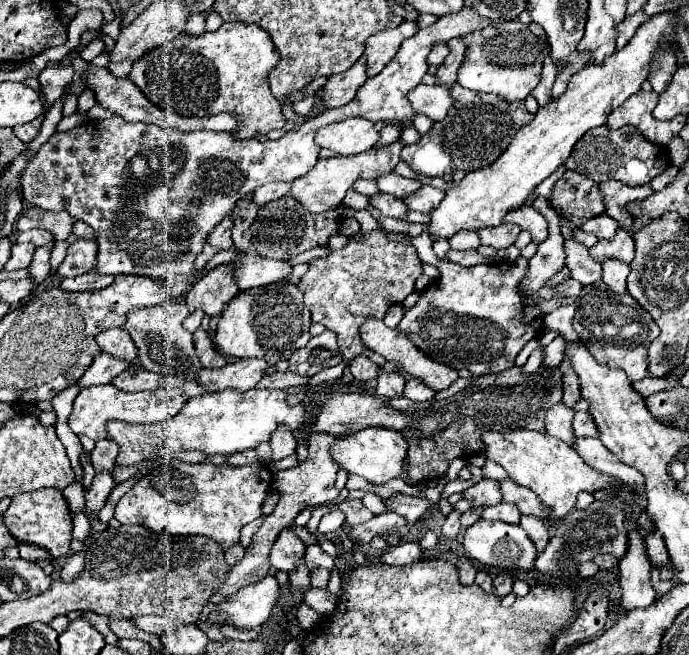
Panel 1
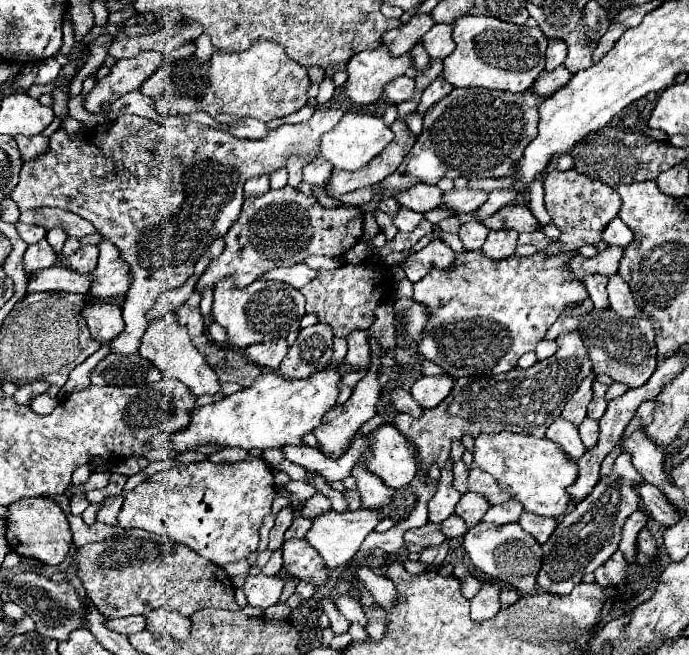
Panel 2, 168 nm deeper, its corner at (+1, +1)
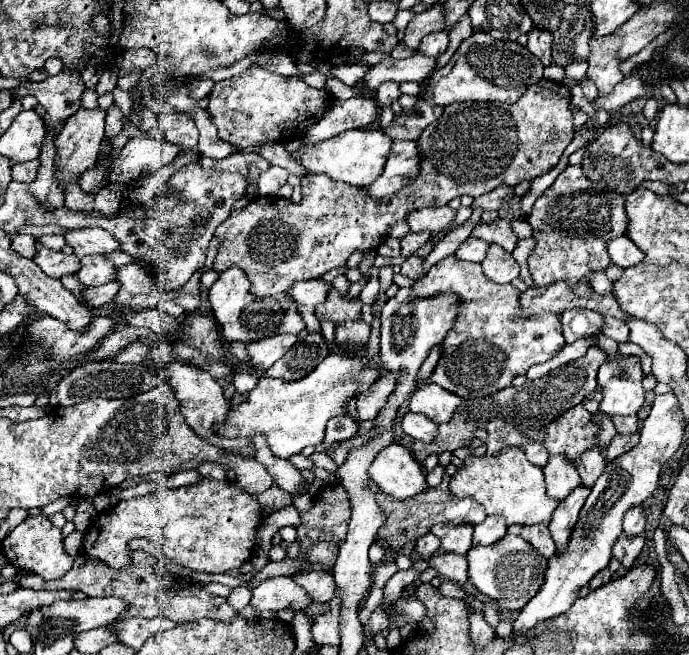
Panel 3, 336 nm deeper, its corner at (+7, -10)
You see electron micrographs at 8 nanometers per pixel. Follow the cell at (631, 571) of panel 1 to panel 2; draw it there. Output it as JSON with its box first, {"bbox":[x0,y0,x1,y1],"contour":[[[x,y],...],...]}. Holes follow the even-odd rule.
{"bbox":[620,511,648,563],"contour":[[[634,511],[624,527],[622,527],[622,541],[620,541],[620,551],[624,553],[624,557],[628,557],[630,563],[636,563],[636,549],[634,549],[634,543],[636,543],[636,537],[640,533],[640,529],[646,525],[648,521],[648,515],[644,511]]]}

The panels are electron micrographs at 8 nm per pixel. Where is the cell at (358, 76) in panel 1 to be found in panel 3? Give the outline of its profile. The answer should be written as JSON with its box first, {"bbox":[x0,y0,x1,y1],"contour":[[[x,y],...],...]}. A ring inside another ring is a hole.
{"bbox":[362,52,436,92],"contour":[[[416,52],[414,56],[406,58],[406,60],[394,60],[392,56],[386,56],[382,62],[378,62],[376,66],[370,66],[362,78],[362,84],[374,92],[380,84],[392,80],[392,82],[422,82],[432,70],[434,70],[436,60],[434,58],[426,58],[420,52]]]}

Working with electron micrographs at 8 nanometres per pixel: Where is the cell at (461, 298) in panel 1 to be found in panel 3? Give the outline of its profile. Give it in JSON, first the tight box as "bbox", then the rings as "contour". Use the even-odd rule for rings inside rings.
{"bbox":[412,256,564,398],"contour":[[[448,256],[432,266],[430,272],[412,286],[412,292],[418,298],[446,292],[458,296],[456,322],[440,344],[442,356],[428,380],[460,398],[482,398],[504,390],[516,376],[526,374],[534,364],[546,362],[564,346],[560,314],[524,318],[522,304],[518,304],[522,292],[514,284],[496,284],[488,280],[480,264]]]}

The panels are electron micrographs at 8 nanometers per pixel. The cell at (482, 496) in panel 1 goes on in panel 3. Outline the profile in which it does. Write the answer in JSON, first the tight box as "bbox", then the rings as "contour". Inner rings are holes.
{"bbox":[430,524,472,554],"contour":[[[436,524],[430,532],[442,540],[444,552],[466,554],[472,546],[472,528],[470,524]]]}

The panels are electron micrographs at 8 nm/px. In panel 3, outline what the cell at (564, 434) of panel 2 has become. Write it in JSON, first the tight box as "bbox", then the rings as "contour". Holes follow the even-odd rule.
{"bbox":[544,456,580,500],"contour":[[[550,456],[548,464],[544,466],[544,476],[546,476],[548,496],[556,500],[564,500],[580,484],[576,466],[570,464],[566,456]]]}

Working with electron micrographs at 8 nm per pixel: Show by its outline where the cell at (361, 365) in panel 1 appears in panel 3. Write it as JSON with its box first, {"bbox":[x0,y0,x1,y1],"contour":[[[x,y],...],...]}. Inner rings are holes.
{"bbox":[336,320,370,354],"contour":[[[346,320],[336,328],[336,344],[350,354],[354,354],[360,346],[364,346],[368,342],[368,336],[370,336],[370,326],[364,320],[358,322]]]}

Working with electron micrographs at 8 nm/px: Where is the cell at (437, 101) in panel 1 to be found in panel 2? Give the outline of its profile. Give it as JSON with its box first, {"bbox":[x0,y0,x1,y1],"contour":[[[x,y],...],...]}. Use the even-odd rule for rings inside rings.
{"bbox":[384,75,414,103],"contour":[[[406,75],[392,79],[384,89],[384,97],[388,99],[388,103],[402,103],[402,101],[410,99],[412,93],[414,93],[414,79],[410,79]]]}

